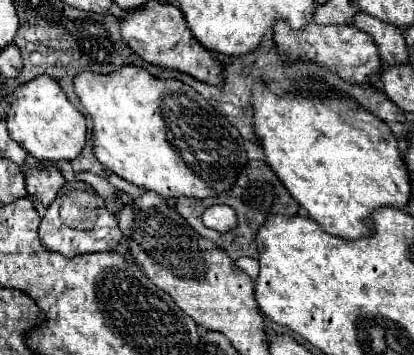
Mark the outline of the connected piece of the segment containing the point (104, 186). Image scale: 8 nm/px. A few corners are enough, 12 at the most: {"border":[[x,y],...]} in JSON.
{"border":[[76,173],[106,201],[108,211],[116,215],[132,203],[128,193],[110,185],[94,173]]}

